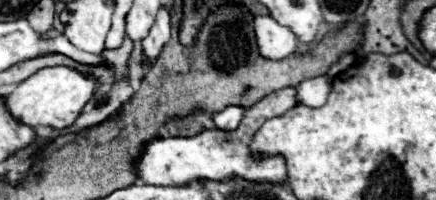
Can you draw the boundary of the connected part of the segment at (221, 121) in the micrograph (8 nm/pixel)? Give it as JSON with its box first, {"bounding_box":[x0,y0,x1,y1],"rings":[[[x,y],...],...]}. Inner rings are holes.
{"bounding_box":[213,107,243,129],"rings":[[[227,107],[219,113],[213,115],[213,123],[219,127],[219,129],[237,129],[241,117],[243,117],[243,107]]]}

